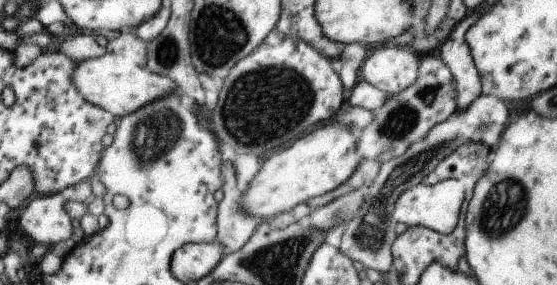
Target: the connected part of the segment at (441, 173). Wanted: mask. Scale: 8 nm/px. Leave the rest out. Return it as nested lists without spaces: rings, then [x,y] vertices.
[[[470,141],[463,143],[447,159],[423,179],[422,183],[435,185],[446,179],[463,181],[467,187],[467,195],[473,195],[473,185],[485,175],[487,171],[487,155],[492,150],[487,144]]]

